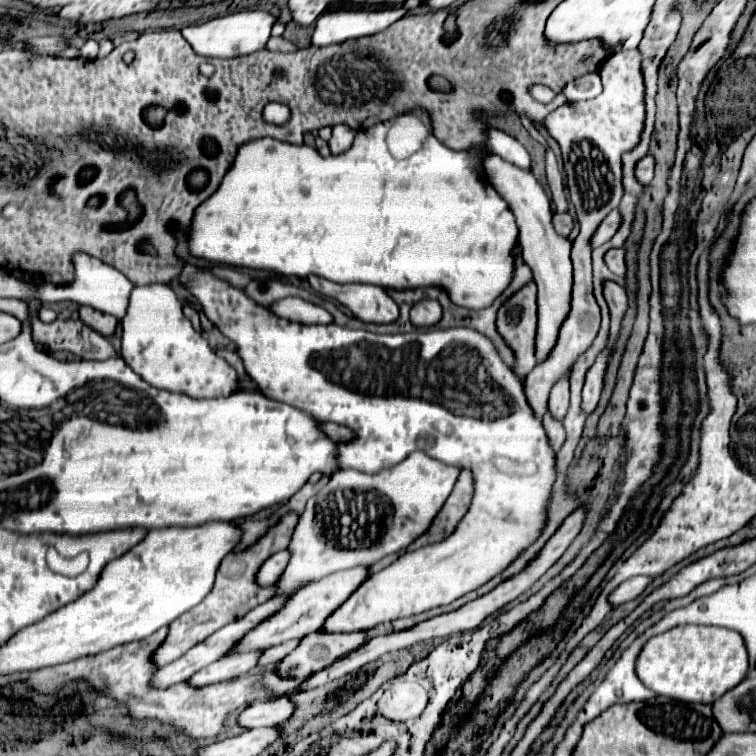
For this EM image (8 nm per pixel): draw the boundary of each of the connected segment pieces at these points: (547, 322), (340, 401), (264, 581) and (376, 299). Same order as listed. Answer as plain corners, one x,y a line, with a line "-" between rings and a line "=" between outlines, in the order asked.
486,155
482,161
484,175
488,183
500,193
500,197
508,203
516,217
518,225
518,241
522,249
522,257
526,265
532,269
534,283
538,285
538,325
536,325
536,361
542,363
548,353
554,349
558,341
558,331
568,317
570,311
570,291
572,291
572,261
570,261
570,247
572,243
556,235
552,231
552,209
550,201
540,187
540,183
534,179
530,171
524,171
520,167
512,167
512,163
504,161
498,155
=
198,273
192,277
192,281
188,283
188,289
190,293
200,301
206,317
228,337
232,339
236,345
238,345
238,353
240,357
244,359
244,367
246,367
246,373
258,383
260,391
268,397
268,399
274,399
274,401
282,401
282,403
288,403
290,407
296,407
308,415
312,415
314,419
318,421
332,421
332,423
338,423
338,425
344,425
348,427
352,433
354,433
354,439
346,441
346,443
336,443
336,461
338,461
338,467
340,469
356,469
356,471
362,471
362,473
378,473
382,469
388,469
396,463
400,463
400,459
404,459
406,455
410,455
412,451
422,451
426,453
428,457
432,459
438,459
438,461
444,461
444,463
450,463
450,465
456,465
460,469
468,467
472,469
474,473
474,479
476,479
476,493
474,493
474,499
472,499
472,507
470,511
464,515
464,519
460,521
460,525
456,527
456,531
444,539
442,543
436,543
436,545
428,545
428,547
422,547
422,549
416,549
414,553
404,553
400,555
392,565
384,567
382,571
370,575
322,625
322,629
326,633
350,633
350,631
364,631
364,629
370,629
378,623
384,623
384,621
394,621
394,619
400,619
400,617
408,617
408,615
416,615
416,613
422,613
422,611
428,611
432,607
438,607
438,605
448,605
452,603
454,599
462,597
464,593
468,591
474,591
478,589
482,583
486,583
488,579
492,579
496,573
504,571
516,557
520,551
524,551
536,537
538,533
542,531
544,527
544,521
546,521
546,503
550,499
550,489
552,489
552,483
554,483
554,463
556,463
556,453
550,449
548,445
548,437
544,433
544,427
542,423
532,415
526,399
524,399
524,391
522,391
522,383
512,375
512,371
508,371
508,365
498,357
492,341
484,335
480,335
478,331
472,331
472,329
464,329
464,327
458,327
458,329
438,329
438,331
426,331
426,333
406,333
406,335
376,335
376,333
370,333
370,331
364,331
364,329
348,329
348,327
340,327
336,323
328,323
328,325
300,325
300,323
288,323
284,319
276,319
266,307
258,305
256,301
248,299
248,295
236,287
232,287
230,283
210,275
210,273
=
278,551
270,555
256,573
256,583
260,587
268,587
276,583
276,577
280,577
280,571
284,571
284,565
288,563
288,551
=
310,275
308,283
314,291
348,307
352,315
364,323
394,323
398,319
398,305
378,285
338,285
316,275

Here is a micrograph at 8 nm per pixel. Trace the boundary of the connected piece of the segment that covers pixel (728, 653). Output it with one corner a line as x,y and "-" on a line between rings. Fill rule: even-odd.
678,625
660,635
654,635
642,647
636,659
636,677
654,693
670,697
670,699
684,699
686,703
714,703
724,691
730,691
746,677
748,671
748,653
744,647
744,639
740,633
710,627
710,625

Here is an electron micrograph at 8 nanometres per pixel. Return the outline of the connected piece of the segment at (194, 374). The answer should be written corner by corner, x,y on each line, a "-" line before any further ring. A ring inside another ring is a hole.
168,285
134,287
122,323
122,359
150,385
196,399
230,395
238,387
236,371
218,357
182,313
182,303

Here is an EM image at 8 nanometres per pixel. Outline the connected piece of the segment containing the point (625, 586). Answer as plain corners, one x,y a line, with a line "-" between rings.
630,577
630,579
626,579
624,583
620,583
620,585
608,595
608,603
610,603
612,607
616,607
616,605
622,605
622,603
630,601
630,599
638,597
648,583
650,583
650,577

